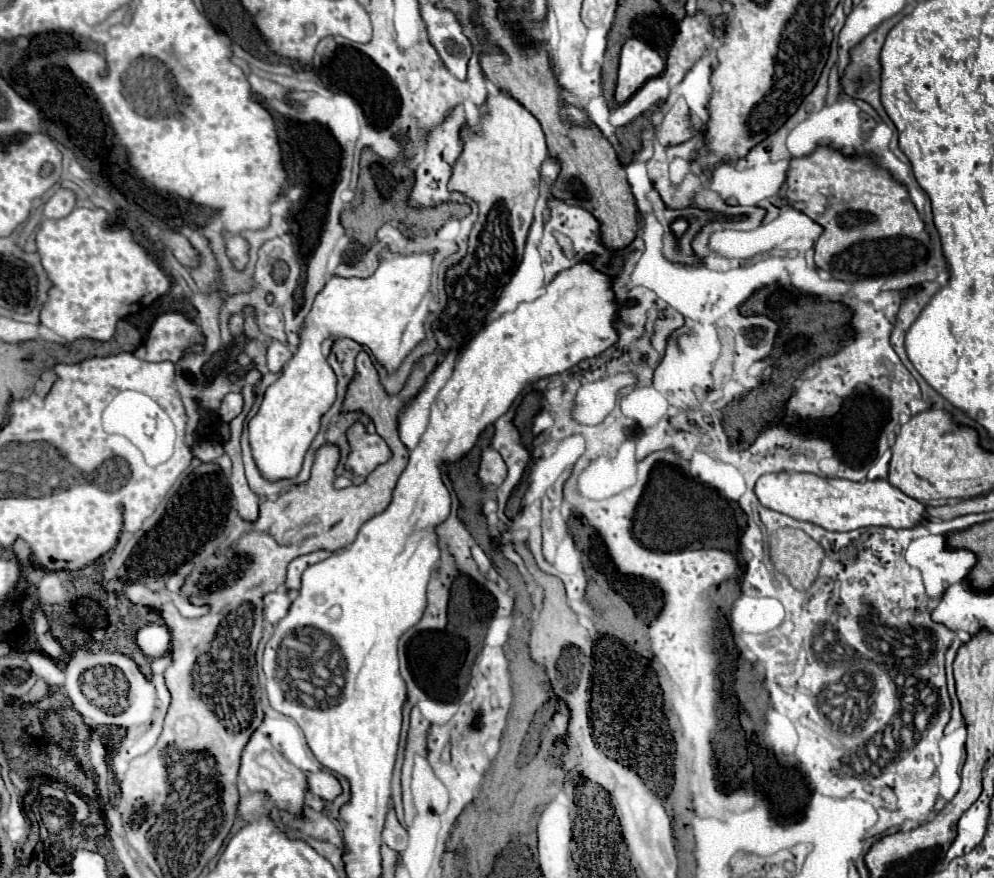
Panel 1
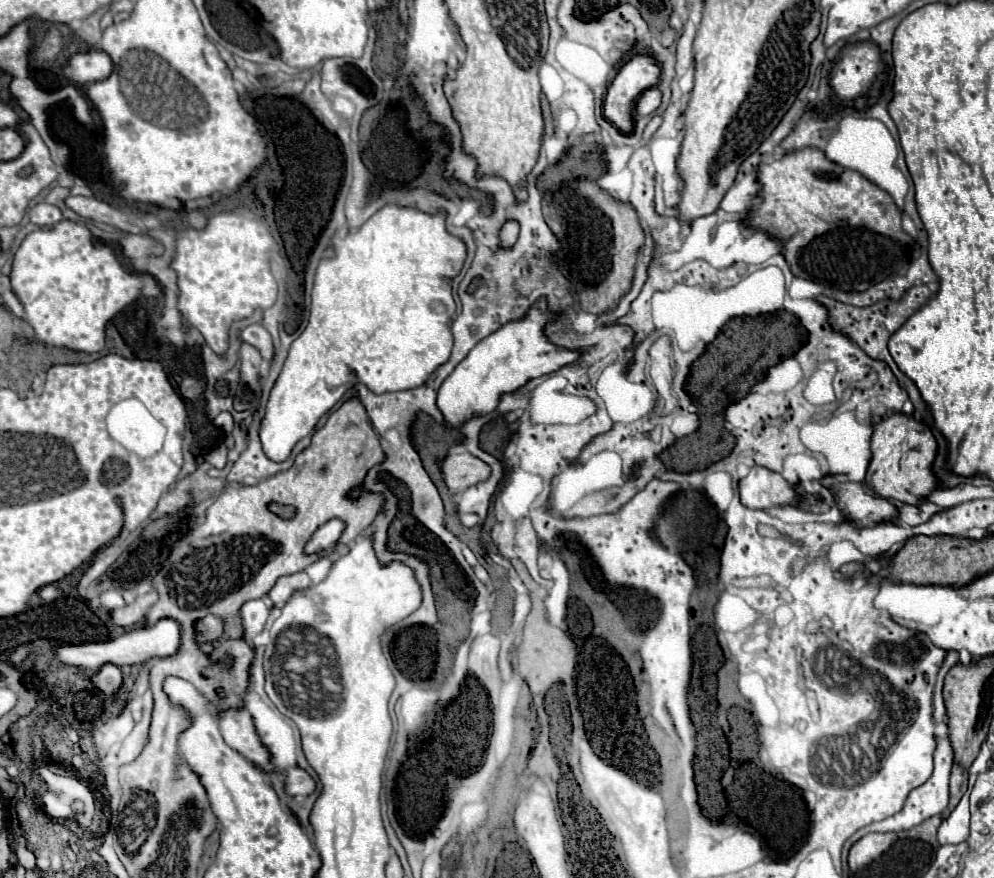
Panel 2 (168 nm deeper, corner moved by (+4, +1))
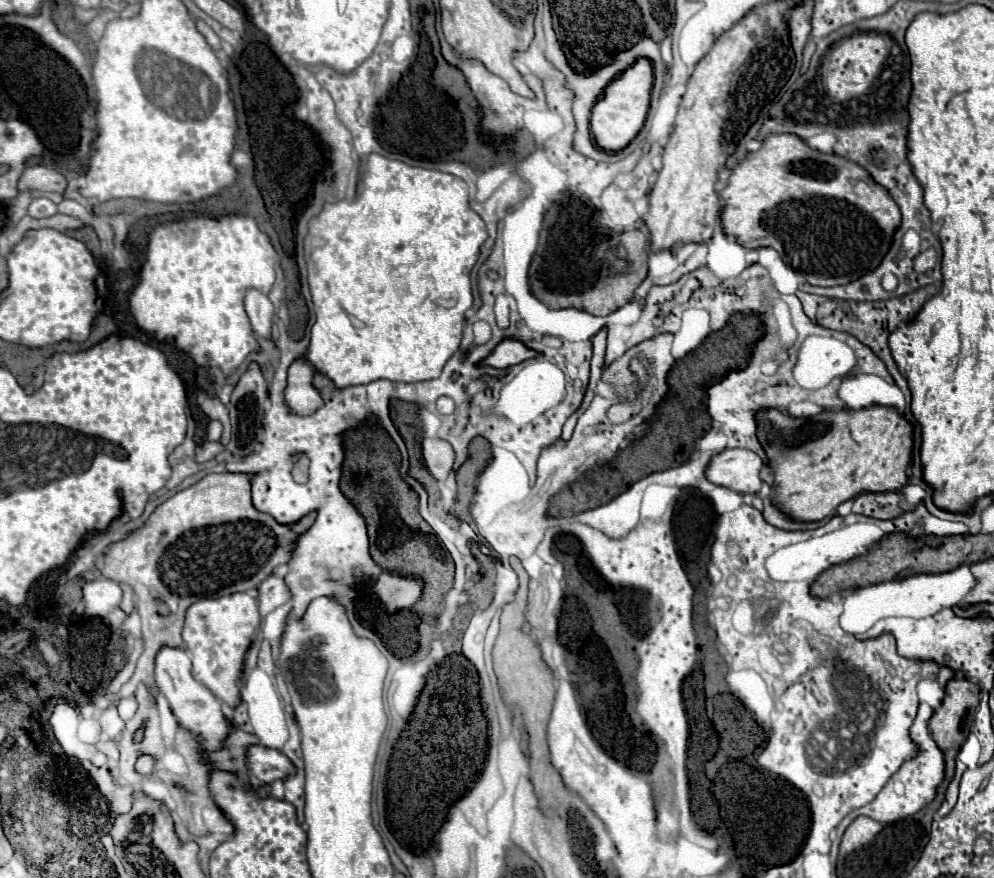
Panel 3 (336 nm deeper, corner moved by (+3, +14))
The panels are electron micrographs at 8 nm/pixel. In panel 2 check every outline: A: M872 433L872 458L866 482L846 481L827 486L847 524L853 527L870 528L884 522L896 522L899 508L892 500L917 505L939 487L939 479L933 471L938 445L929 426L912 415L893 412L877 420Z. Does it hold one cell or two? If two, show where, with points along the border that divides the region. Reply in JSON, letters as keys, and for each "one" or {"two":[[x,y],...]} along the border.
{"A":{"two":[[866,482],[874,492],[891,500]]}}

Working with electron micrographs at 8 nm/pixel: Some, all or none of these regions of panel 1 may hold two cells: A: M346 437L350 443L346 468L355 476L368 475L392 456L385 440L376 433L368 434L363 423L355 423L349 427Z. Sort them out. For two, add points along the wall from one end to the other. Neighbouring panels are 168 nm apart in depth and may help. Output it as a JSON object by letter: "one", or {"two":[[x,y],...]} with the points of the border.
{"A":"one"}

